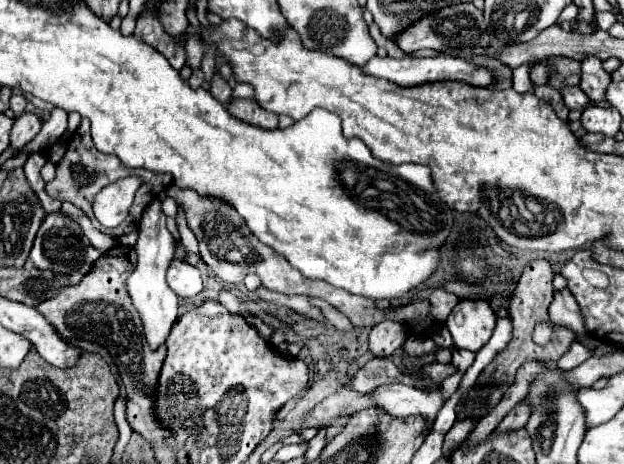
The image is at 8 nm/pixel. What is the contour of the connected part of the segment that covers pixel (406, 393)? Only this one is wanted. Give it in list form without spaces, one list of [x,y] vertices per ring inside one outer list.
[[[393,383],[393,385],[381,385],[373,391],[367,393],[373,401],[375,407],[385,411],[391,417],[411,417],[411,415],[421,415],[423,419],[429,419],[427,423],[431,425],[443,407],[441,391],[417,391],[415,387],[403,385],[403,383]]]

